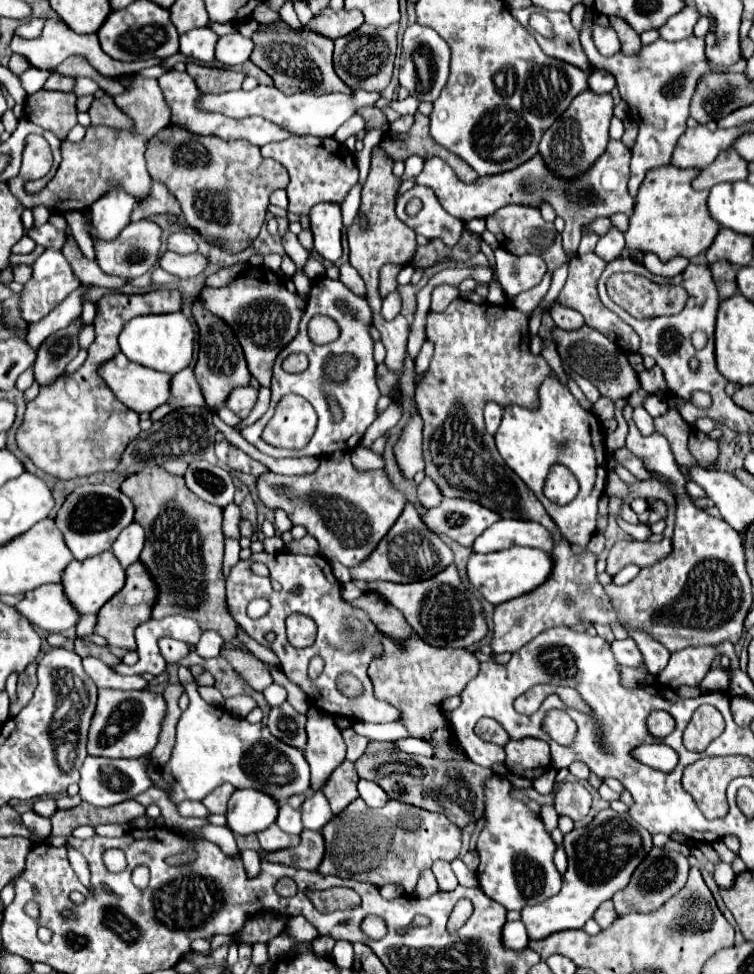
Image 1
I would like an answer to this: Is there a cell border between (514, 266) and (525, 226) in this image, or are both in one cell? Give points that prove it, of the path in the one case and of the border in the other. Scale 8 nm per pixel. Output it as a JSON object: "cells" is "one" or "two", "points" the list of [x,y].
{"cells":"two","points":[[500,246],[515,256],[529,252],[537,253],[541,258],[545,259],[549,270]]}

